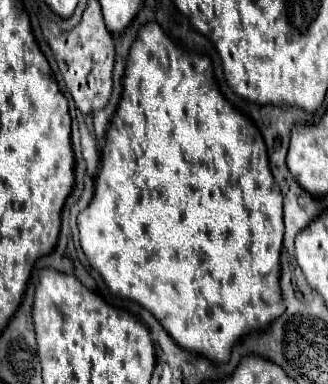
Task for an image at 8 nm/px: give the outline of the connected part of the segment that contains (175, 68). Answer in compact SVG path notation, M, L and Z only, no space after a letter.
M151 22L145 28L141 28L127 60L123 96L115 112L115 118L107 130L107 142L101 156L101 170L95 182L95 196L91 204L79 214L79 234L89 264L103 276L111 294L131 298L139 302L143 308L147 308L183 350L187 352L195 350L195 354L205 356L211 362L227 362L231 356L231 348L239 338L255 330L257 332L267 330L271 322L277 320L285 310L285 302L279 288L279 276L281 276L279 254L283 244L283 200L279 184L273 180L267 148L263 146L265 142L259 128L223 98L211 70L213 64L207 56L189 54L183 48L175 46L175 42L163 34L159 24Z

